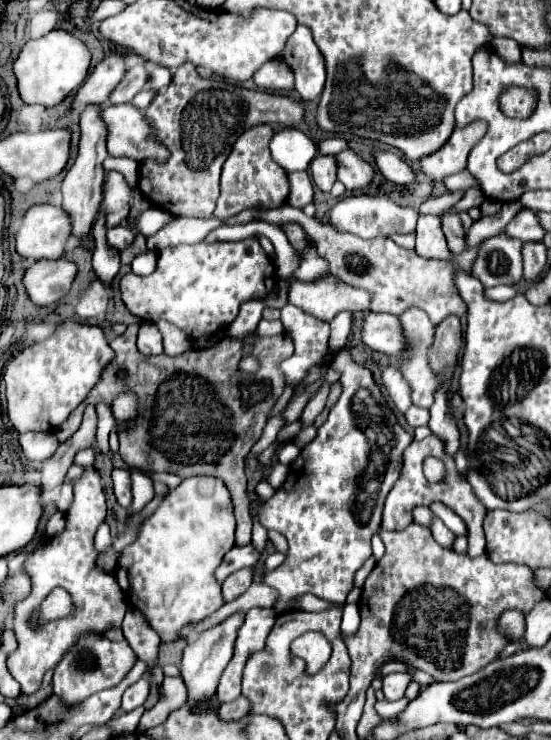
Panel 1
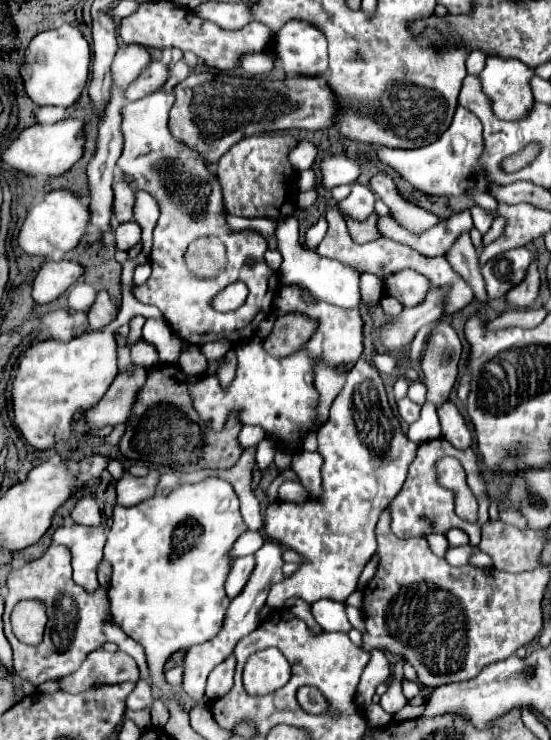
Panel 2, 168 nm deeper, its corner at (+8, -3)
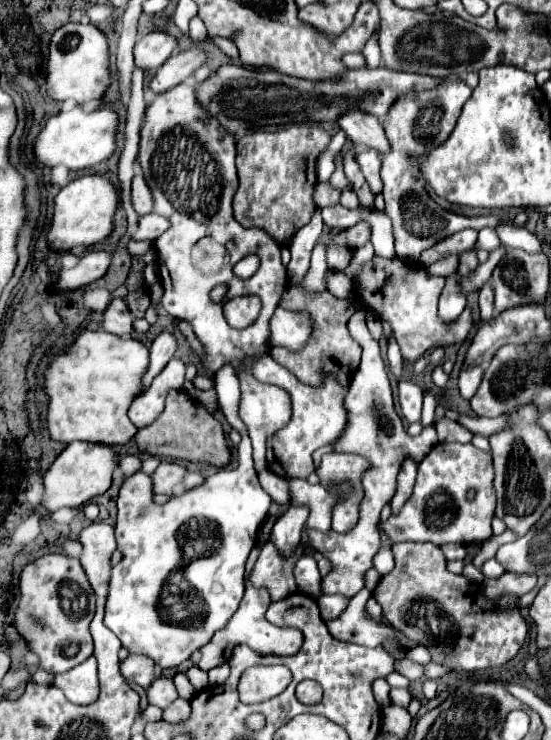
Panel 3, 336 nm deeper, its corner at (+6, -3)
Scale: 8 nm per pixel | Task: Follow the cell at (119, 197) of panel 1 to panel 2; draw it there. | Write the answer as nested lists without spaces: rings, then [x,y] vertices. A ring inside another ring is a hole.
[[[118,179],[114,185],[114,217],[118,223],[126,223],[132,221],[132,207],[134,207],[134,189]]]

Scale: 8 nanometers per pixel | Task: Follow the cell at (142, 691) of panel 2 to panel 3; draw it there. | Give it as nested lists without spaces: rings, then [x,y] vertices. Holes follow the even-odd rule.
[[[158,677],[150,687],[148,687],[148,703],[158,705],[160,709],[166,709],[172,701],[178,699],[178,691],[172,683],[170,677]]]

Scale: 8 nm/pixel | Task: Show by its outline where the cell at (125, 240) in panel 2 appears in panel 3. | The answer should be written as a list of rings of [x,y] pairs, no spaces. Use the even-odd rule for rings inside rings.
[[[150,213],[150,215],[140,217],[138,227],[136,227],[136,231],[132,233],[132,239],[134,239],[134,241],[142,241],[142,239],[154,241],[154,239],[158,239],[158,235],[162,235],[168,227],[170,227],[170,221],[168,221],[168,219]]]

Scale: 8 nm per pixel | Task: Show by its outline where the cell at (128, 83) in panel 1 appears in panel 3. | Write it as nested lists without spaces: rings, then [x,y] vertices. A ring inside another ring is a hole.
[[[192,47],[190,51],[174,53],[162,69],[154,73],[154,79],[150,81],[150,89],[154,93],[164,93],[172,89],[174,85],[180,85],[184,79],[188,79],[198,67],[206,63],[206,53],[200,47]]]

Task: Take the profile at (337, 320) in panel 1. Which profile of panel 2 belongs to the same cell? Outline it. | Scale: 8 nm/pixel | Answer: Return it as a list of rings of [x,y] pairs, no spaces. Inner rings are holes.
[[[286,217],[286,219],[278,221],[278,227],[274,231],[274,237],[276,237],[276,243],[278,243],[278,251],[284,257],[284,261],[280,265],[280,271],[278,271],[282,281],[284,283],[306,285],[318,299],[328,301],[332,305],[338,305],[342,309],[358,307],[360,305],[360,289],[358,289],[360,273],[352,271],[351,267],[334,259],[320,257],[318,253],[308,253],[306,249],[302,249],[300,237],[296,233],[298,233],[298,219],[294,219],[294,217]]]

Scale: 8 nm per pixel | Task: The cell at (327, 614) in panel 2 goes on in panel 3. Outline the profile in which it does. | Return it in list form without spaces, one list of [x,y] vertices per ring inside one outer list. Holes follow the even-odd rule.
[[[362,589],[356,597],[350,599],[346,611],[328,621],[328,629],[336,639],[348,641],[348,643],[356,643],[356,645],[364,645],[364,647],[380,647],[382,641],[386,639],[394,639],[394,629],[382,621],[372,621],[366,615],[366,601],[368,601],[368,589]]]

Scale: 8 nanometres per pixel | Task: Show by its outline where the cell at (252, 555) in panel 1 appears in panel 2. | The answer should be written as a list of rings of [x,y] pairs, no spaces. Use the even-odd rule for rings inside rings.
[[[244,531],[240,535],[240,539],[234,543],[234,547],[230,549],[228,555],[232,559],[240,559],[240,557],[246,557],[246,555],[254,555],[262,545],[264,545],[262,533],[258,533],[258,531]]]

